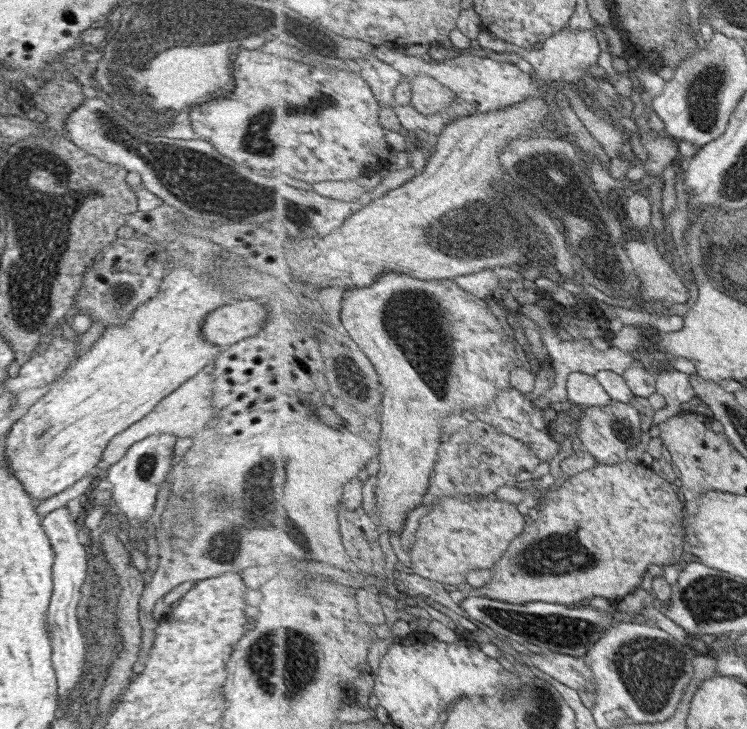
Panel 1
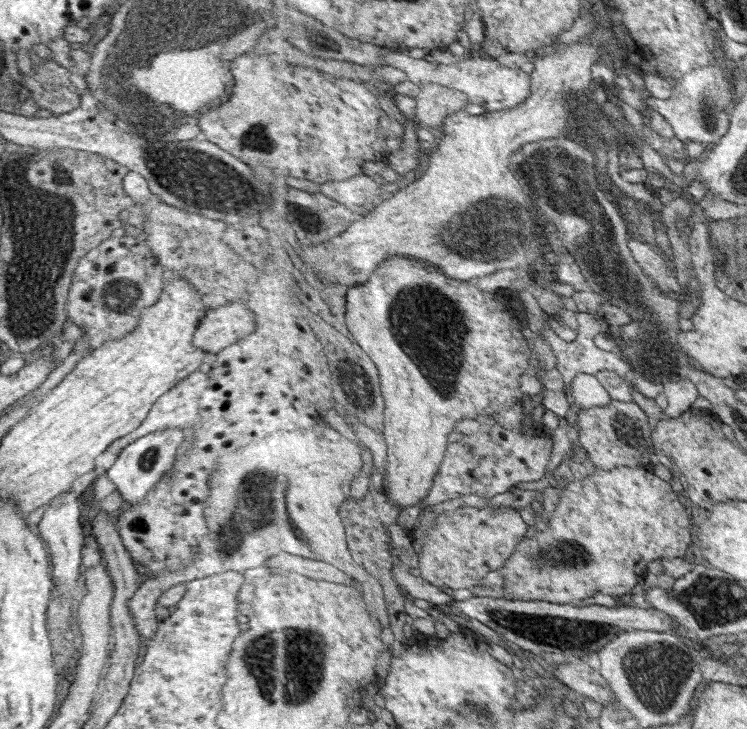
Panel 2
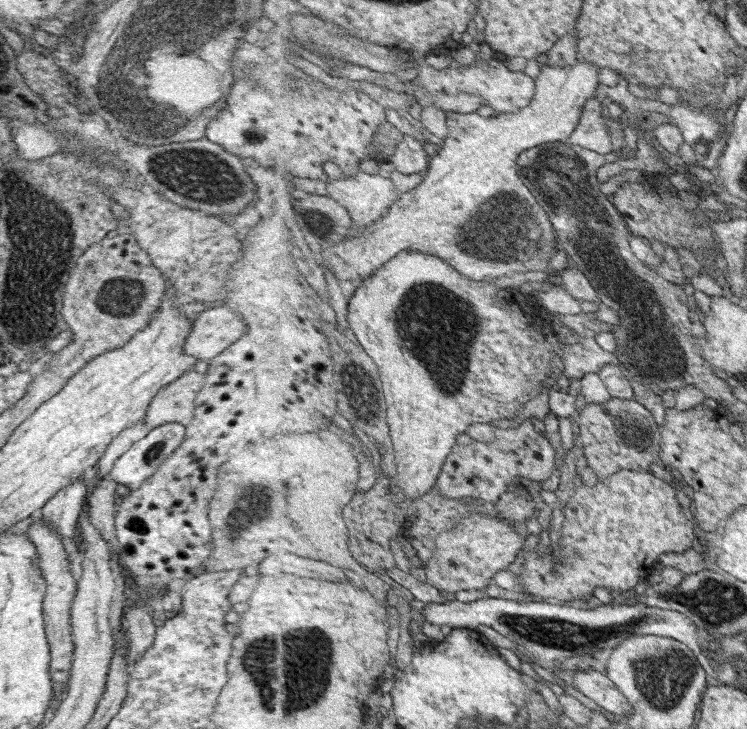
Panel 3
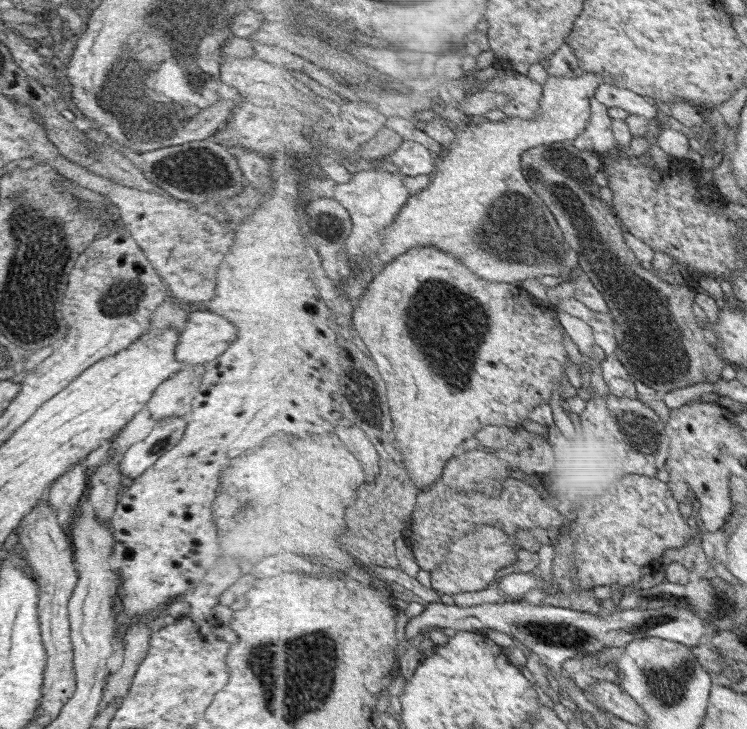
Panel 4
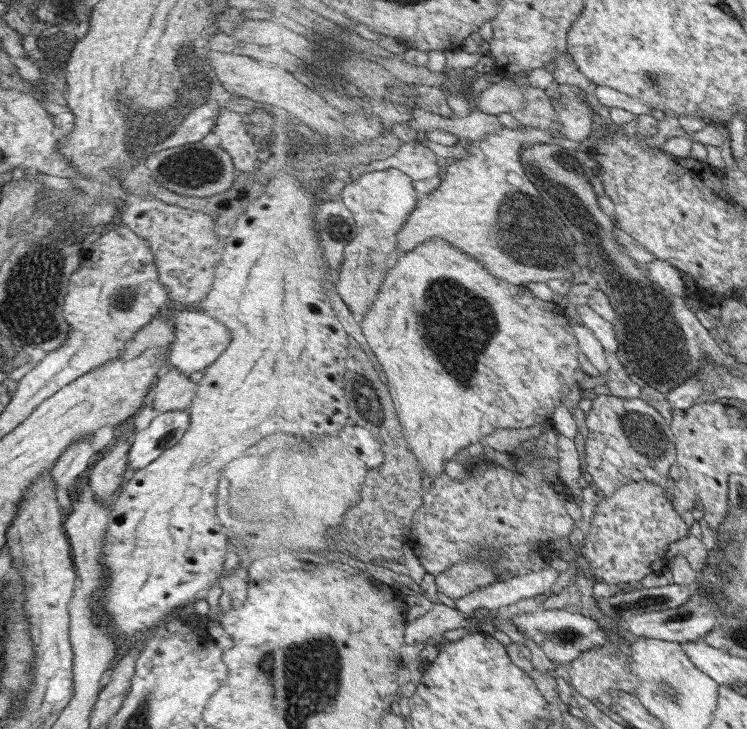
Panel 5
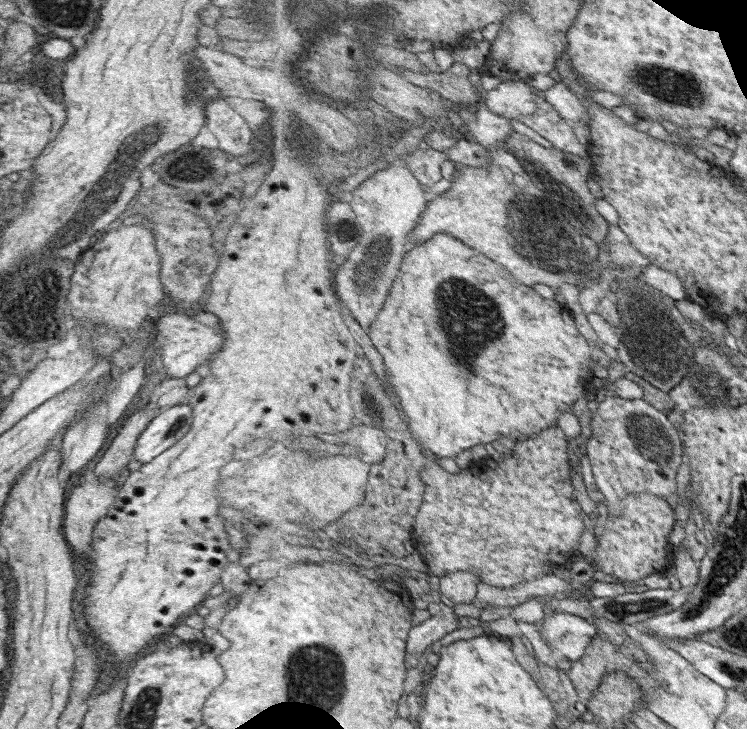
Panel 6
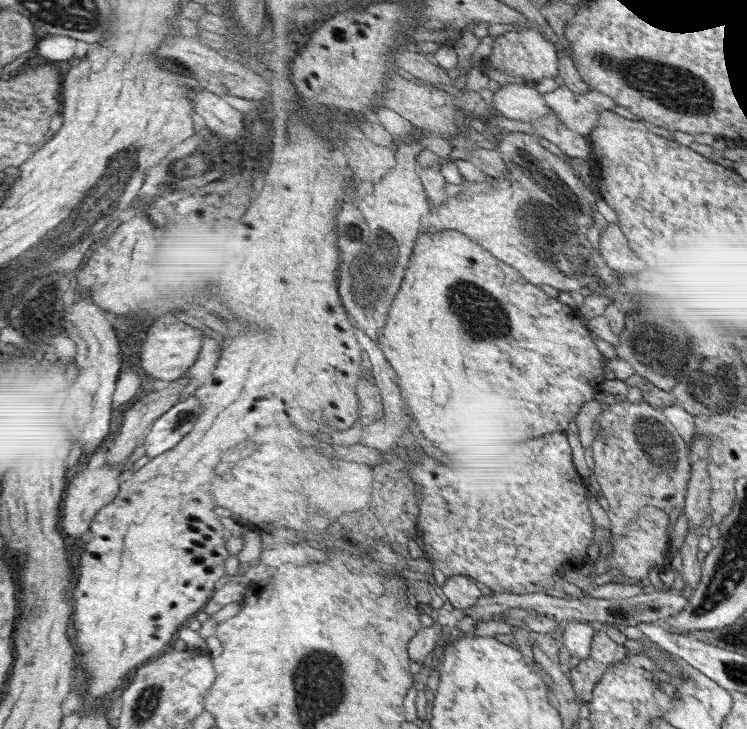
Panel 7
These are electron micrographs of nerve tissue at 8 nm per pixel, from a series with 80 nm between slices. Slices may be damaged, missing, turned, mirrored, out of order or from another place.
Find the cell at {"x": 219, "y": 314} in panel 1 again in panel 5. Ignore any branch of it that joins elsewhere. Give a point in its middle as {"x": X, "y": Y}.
{"x": 198, "y": 338}

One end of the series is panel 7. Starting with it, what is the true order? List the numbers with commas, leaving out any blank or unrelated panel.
7, 6, 5, 4, 3, 2, 1

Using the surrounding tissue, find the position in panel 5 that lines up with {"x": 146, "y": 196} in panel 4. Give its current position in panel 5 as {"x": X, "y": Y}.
{"x": 146, "y": 196}

